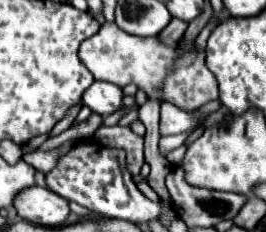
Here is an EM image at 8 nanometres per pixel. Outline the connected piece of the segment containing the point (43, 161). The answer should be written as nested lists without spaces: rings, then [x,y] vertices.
[[[61,148],[57,150],[51,150],[51,152],[41,152],[41,150],[35,150],[35,152],[29,152],[23,156],[25,162],[33,164],[39,172],[49,172],[49,168],[53,168],[53,164],[57,162],[57,152],[61,152]]]

